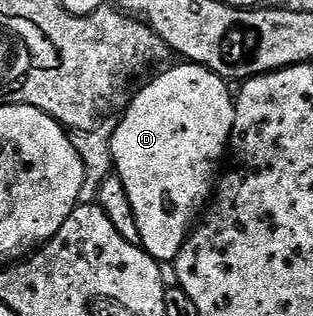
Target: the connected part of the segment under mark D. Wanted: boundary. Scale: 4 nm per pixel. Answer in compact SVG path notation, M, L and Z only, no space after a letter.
M182 61L179 64L179 67L170 67L163 75L156 76L151 83L144 84L138 92L133 92L134 100L132 95L125 104L126 112L122 120L117 120L112 137L114 170L122 179L138 226L138 243L143 251L147 251L162 265L173 264L177 259L192 230L192 224L211 202L220 175L218 166L221 163L223 166L227 158L230 135L234 131L236 99L232 91L230 95L226 88L229 87L227 80L199 63Z

